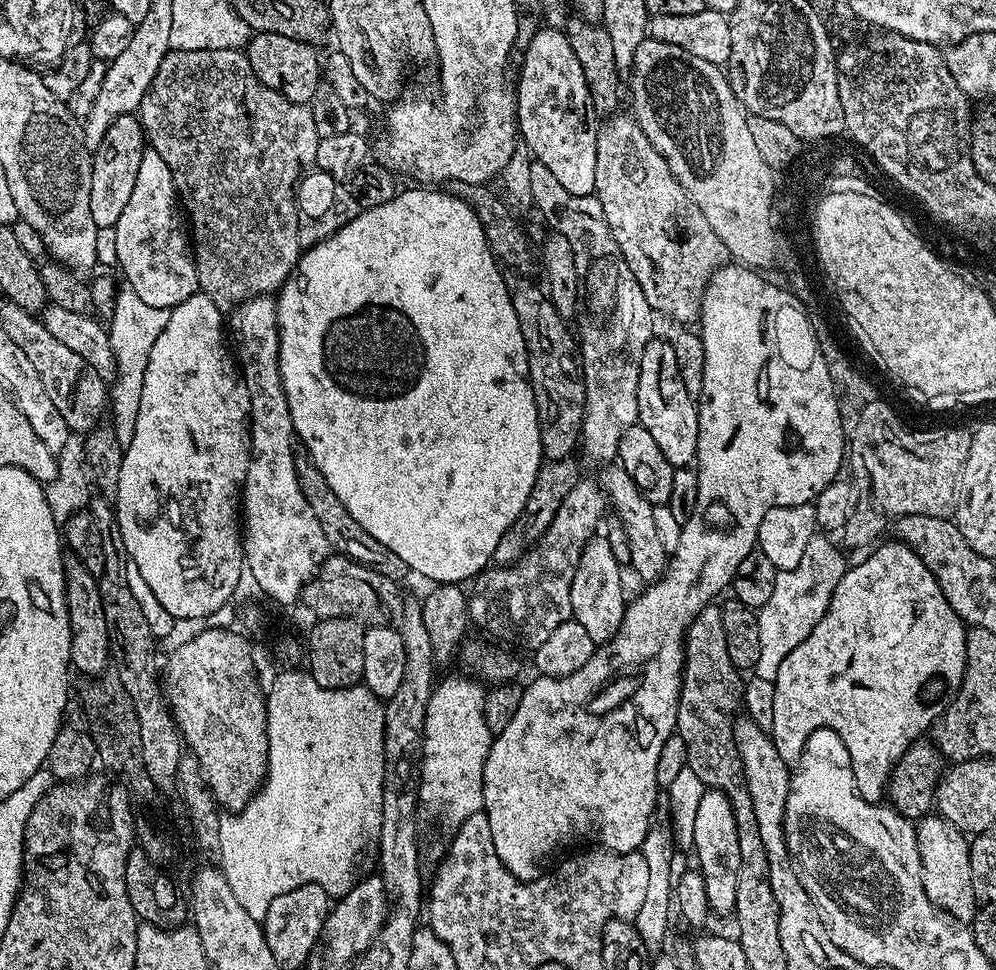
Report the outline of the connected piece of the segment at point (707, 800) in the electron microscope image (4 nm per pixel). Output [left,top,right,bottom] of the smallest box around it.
[694,788,740,913]

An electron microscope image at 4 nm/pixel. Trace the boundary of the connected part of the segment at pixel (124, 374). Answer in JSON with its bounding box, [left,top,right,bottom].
[108,286,171,448]

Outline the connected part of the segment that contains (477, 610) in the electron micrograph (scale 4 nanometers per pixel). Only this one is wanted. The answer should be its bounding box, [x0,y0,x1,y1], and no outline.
[468,478,605,650]

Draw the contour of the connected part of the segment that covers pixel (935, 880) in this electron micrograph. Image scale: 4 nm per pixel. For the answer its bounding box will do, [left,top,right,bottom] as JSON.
[915,814,976,922]

